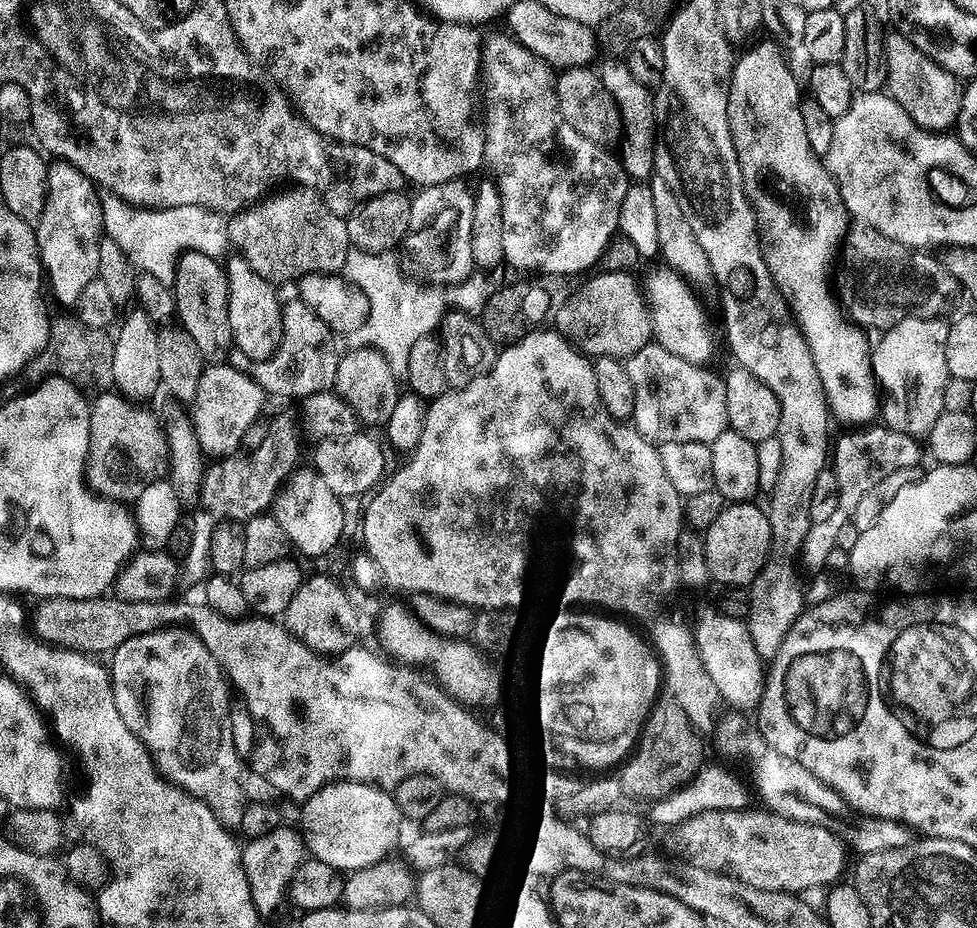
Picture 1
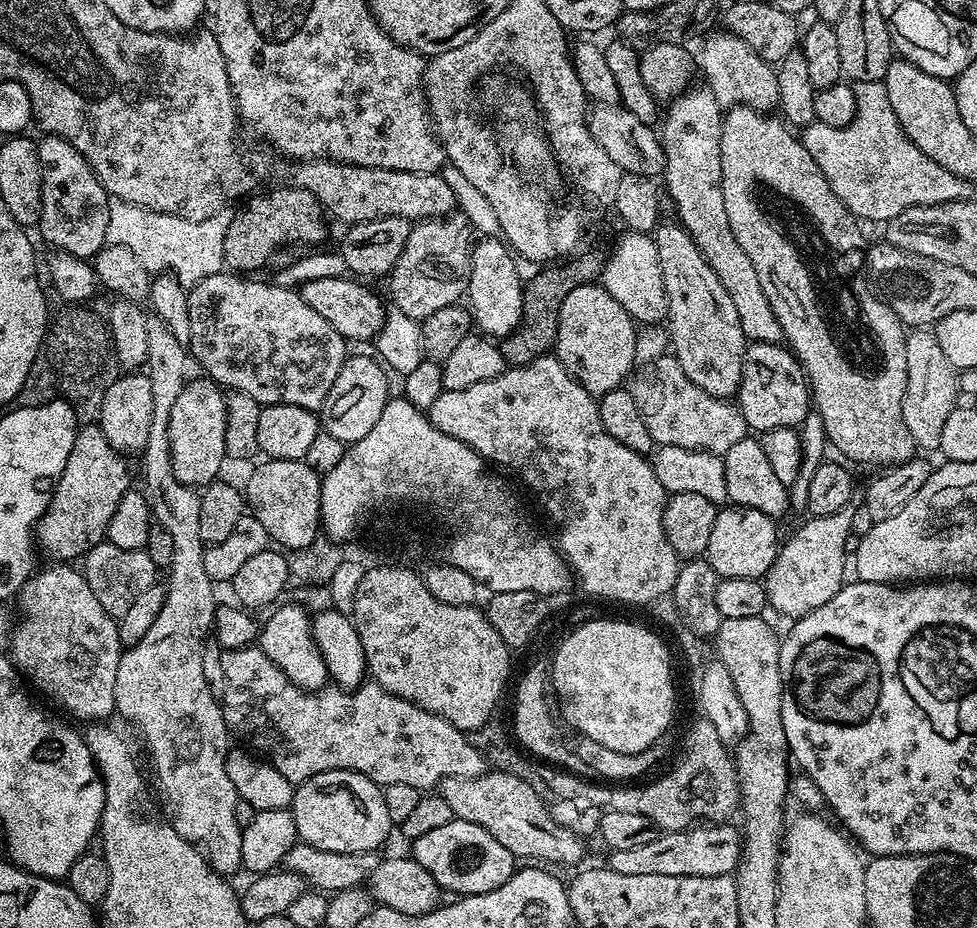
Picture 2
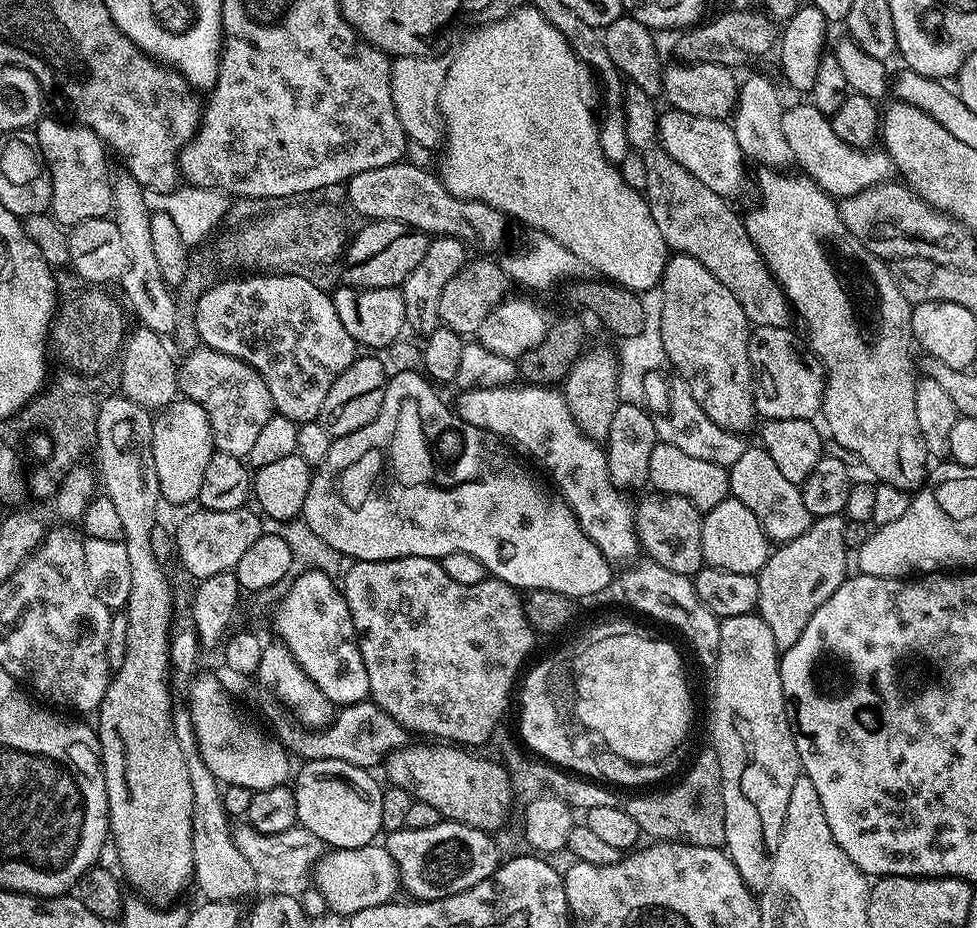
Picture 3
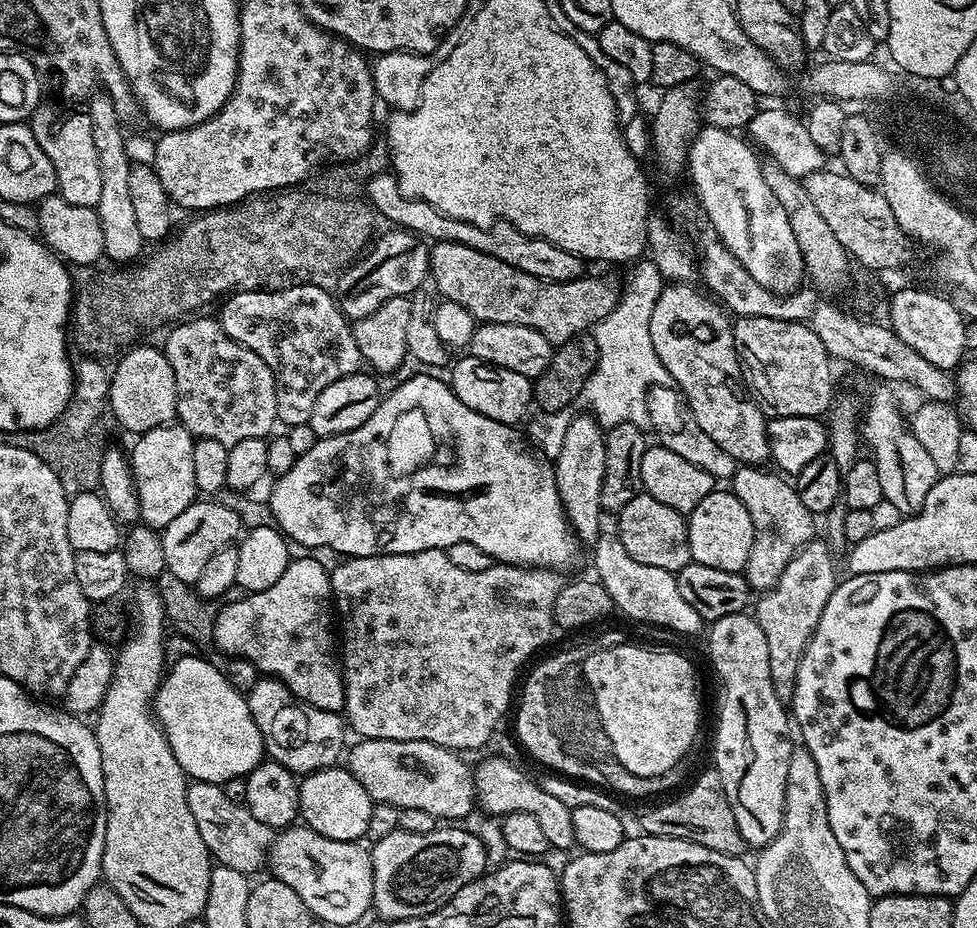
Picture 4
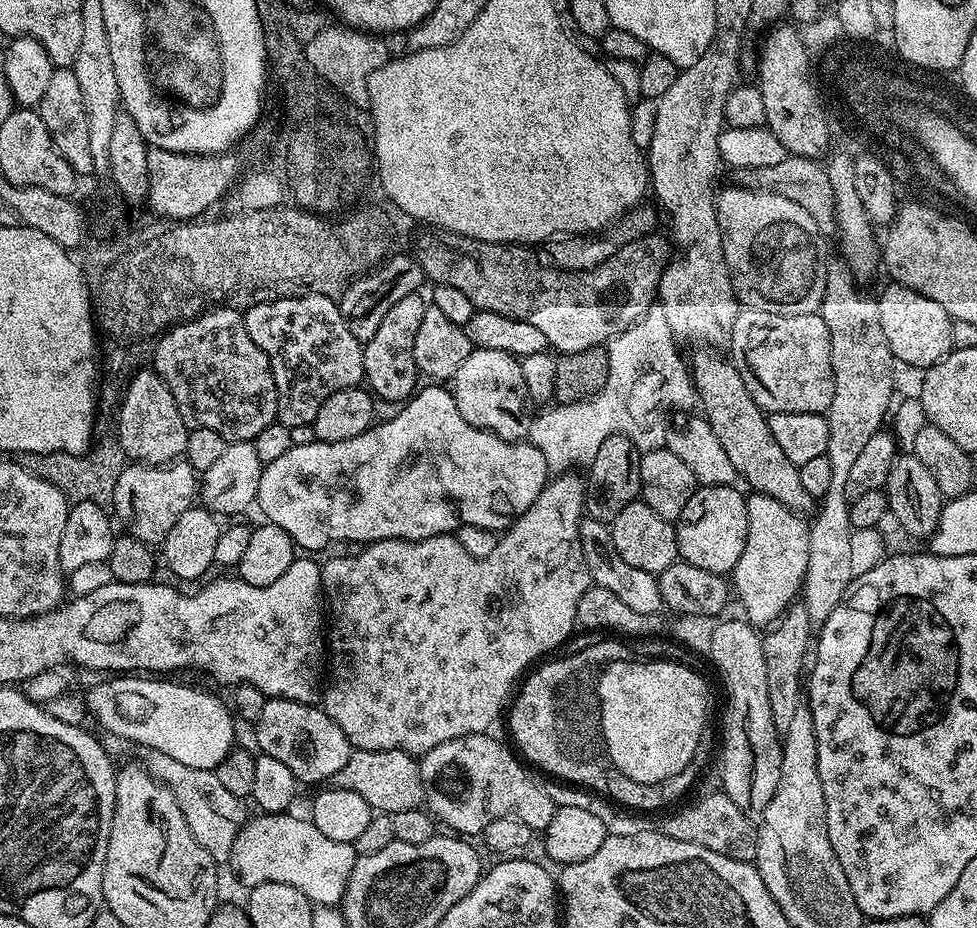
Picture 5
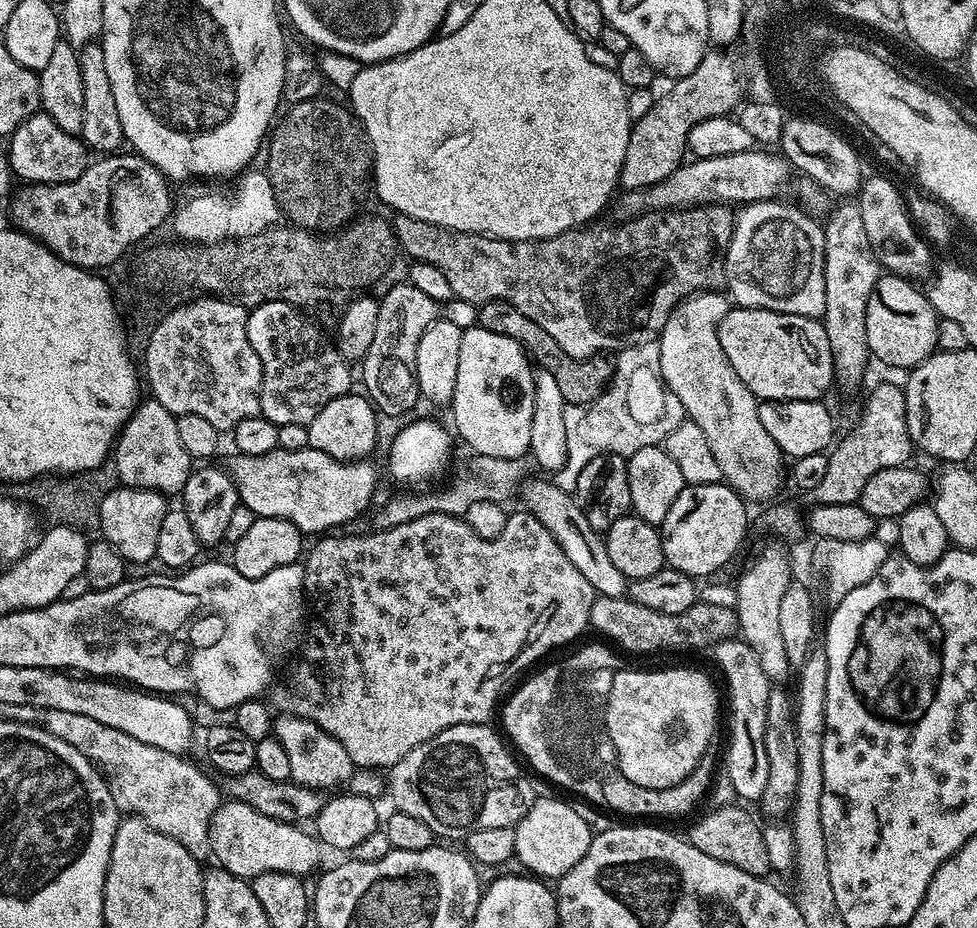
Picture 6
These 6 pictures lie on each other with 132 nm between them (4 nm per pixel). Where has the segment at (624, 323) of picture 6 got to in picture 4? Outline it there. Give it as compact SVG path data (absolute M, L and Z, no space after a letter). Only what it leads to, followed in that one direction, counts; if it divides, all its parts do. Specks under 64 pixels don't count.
M437 240L430 248L430 276L436 285L435 291L444 300L456 302L470 312L477 322L485 324L517 324L530 326L538 330L554 346L565 344L570 338L585 335L596 325L602 324L607 316L613 315L618 308L618 292L612 284L599 280L596 276L585 274L578 280L567 280L559 284L542 278L534 278L534 274L526 274L507 262L494 258L494 254L482 254L482 250L473 250L470 246L462 246L460 242Z

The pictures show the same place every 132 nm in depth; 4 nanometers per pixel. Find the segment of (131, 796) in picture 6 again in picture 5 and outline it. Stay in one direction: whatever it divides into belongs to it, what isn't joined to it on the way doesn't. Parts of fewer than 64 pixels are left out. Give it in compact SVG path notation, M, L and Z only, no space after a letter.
M148 750L143 755L142 763L149 774L160 783L167 784L174 794L186 818L186 826L190 826L190 834L198 838L198 842L210 854L210 858L214 858L217 862L231 861L232 847L246 823L245 805L237 800L234 794L230 794L230 790L222 787L222 782L218 782L213 769L198 770L194 766L186 766L183 762L170 758L170 754L161 752Z

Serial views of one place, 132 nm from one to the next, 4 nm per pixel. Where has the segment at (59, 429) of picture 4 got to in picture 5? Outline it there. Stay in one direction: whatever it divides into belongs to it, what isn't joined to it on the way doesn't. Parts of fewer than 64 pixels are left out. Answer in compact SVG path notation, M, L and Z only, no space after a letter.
M97 411L94 421L94 439L92 447L80 456L69 452L25 452L19 457L19 464L32 476L50 482L69 501L94 502L101 506L111 505L114 498L114 486L118 486L118 474L126 467L126 457L120 437L114 427L113 414Z

